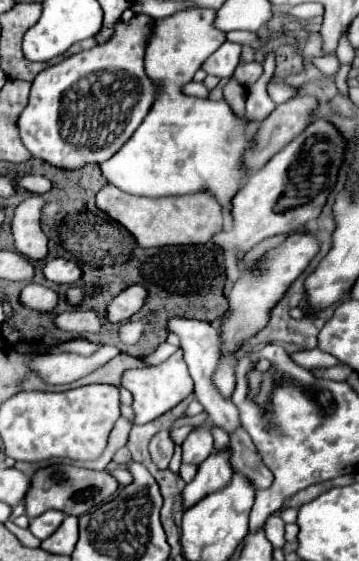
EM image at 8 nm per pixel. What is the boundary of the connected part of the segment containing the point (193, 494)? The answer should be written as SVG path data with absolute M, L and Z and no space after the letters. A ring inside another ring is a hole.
M231 451L213 453L209 459L205 459L199 465L195 479L191 483L187 483L181 491L183 511L191 509L197 501L201 501L201 497L207 497L209 493L229 485L229 479L233 477L233 471L229 465L229 455L231 455Z

